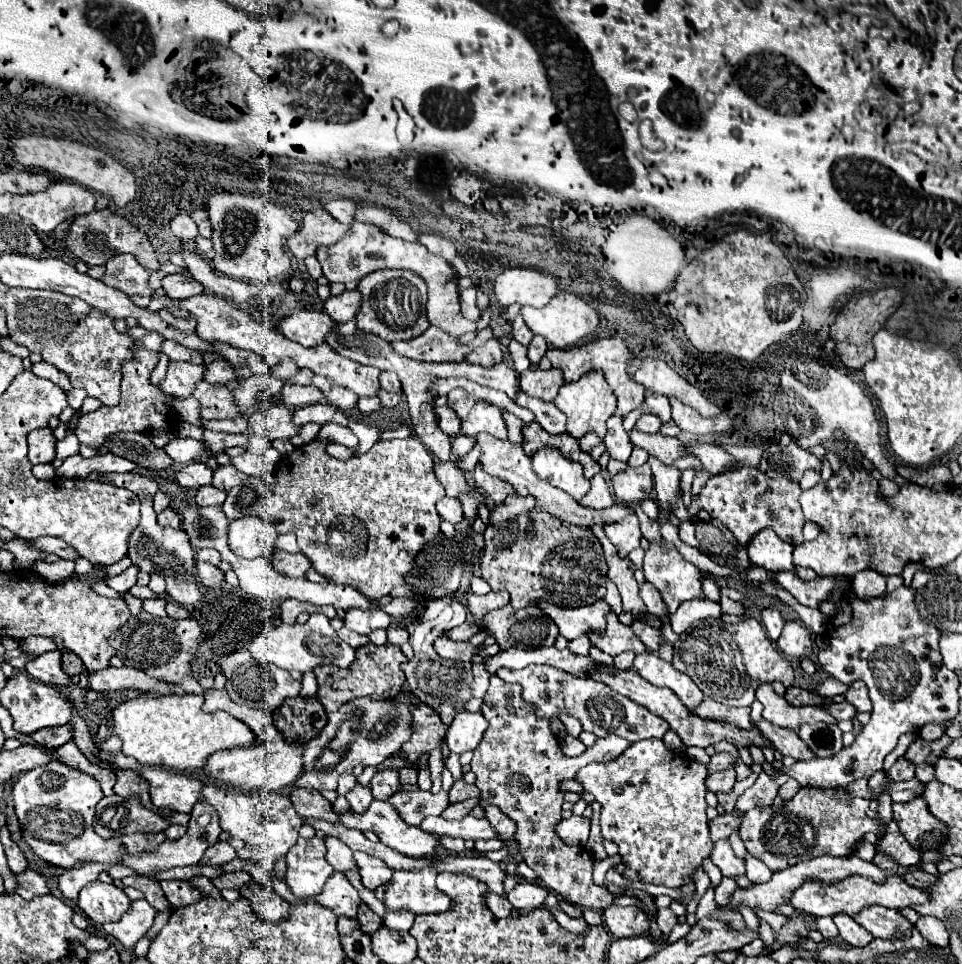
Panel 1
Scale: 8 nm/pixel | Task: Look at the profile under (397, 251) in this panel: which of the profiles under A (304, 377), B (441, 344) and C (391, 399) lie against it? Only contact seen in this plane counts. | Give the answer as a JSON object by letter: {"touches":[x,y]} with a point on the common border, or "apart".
{"A":"apart","B":{"touches":[444,330]},"C":"apart"}

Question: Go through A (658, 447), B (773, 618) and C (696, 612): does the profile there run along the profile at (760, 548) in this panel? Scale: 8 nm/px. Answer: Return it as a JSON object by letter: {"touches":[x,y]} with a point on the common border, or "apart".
{"A":"apart","B":"apart","C":"apart"}

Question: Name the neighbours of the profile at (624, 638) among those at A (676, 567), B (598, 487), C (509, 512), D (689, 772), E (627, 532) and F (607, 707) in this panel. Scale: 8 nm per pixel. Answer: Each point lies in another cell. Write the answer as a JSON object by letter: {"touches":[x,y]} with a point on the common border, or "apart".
{"A":"apart","B":"apart","C":"apart","D":"apart","E":"apart","F":"apart"}

